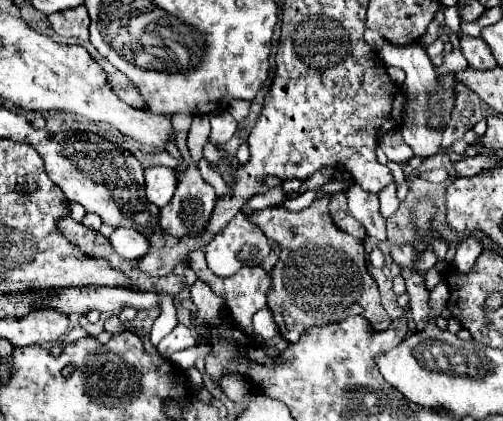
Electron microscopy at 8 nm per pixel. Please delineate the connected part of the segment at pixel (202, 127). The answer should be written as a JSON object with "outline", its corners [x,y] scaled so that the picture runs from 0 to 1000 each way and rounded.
{"outline":[[[388,276],[376,309],[376,366],[388,390],[404,375],[404,347],[416,333],[416,276]]]}

